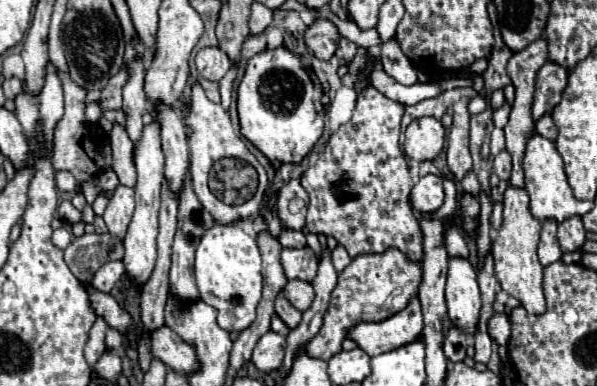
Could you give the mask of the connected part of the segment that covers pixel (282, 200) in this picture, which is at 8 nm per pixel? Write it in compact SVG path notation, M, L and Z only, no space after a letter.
M297 179L285 183L277 195L277 215L285 227L293 227L293 231L301 231L305 227L309 197Z

